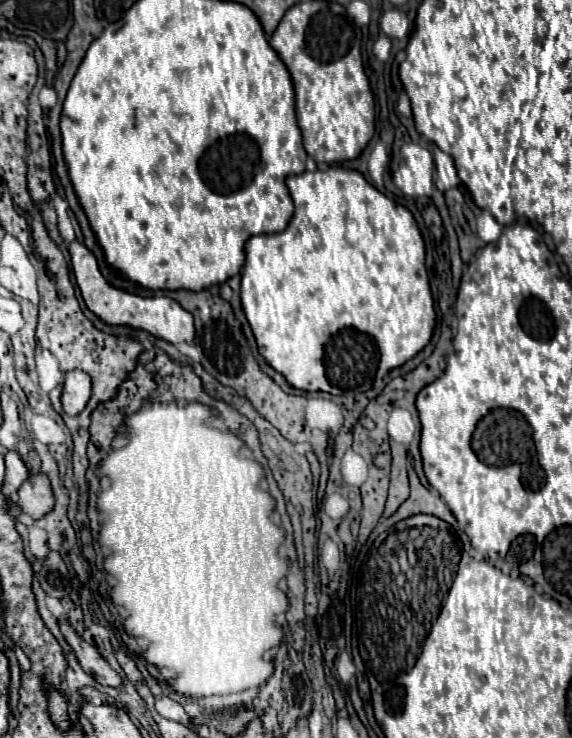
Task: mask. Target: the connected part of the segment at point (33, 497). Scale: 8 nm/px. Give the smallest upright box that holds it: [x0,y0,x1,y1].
[17,475,54,519]

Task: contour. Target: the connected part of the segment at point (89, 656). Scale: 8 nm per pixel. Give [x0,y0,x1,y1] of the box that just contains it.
[60,623,122,689]

